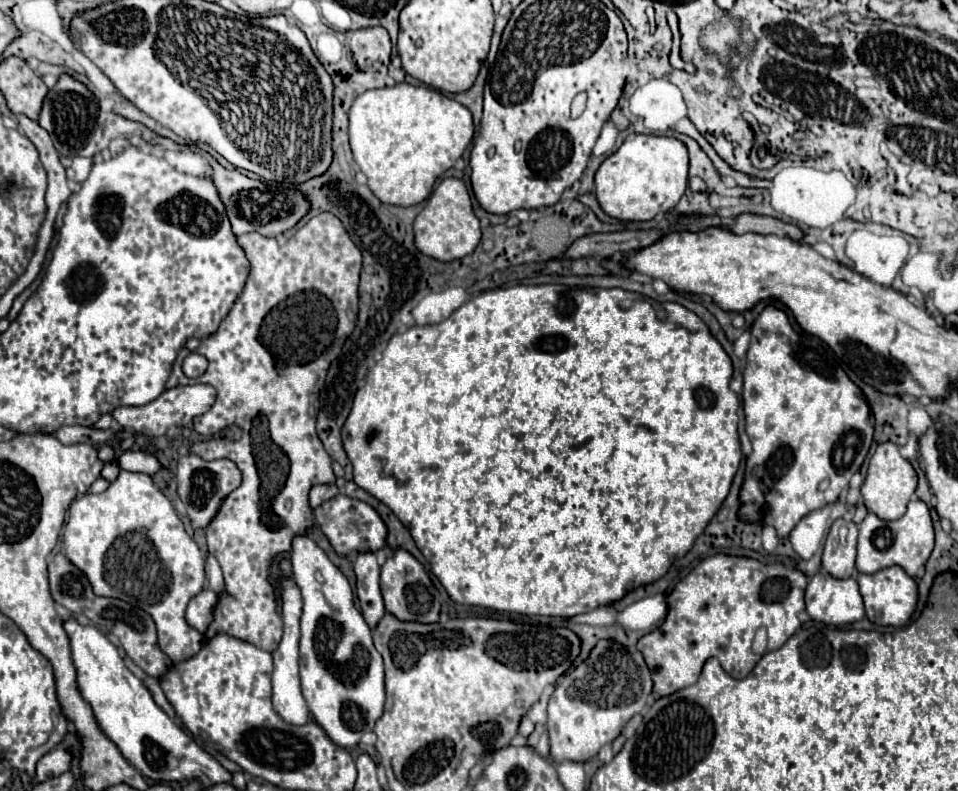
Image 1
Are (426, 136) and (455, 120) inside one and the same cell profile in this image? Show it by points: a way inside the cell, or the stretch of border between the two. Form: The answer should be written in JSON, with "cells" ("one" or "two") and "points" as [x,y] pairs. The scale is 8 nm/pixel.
{"cells":"one","points":[[434,129]]}

